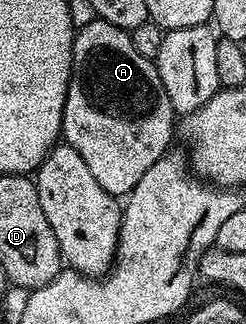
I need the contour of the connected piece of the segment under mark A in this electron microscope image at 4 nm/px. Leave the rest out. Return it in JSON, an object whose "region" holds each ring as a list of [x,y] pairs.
{"region":[[[98,19],[78,26],[75,42],[73,43],[73,51],[71,52],[71,82],[65,99],[61,137],[66,144],[73,147],[73,151],[77,151],[77,155],[81,155],[81,159],[85,159],[85,167],[89,167],[89,172],[92,173],[93,179],[97,179],[97,183],[101,183],[101,187],[105,187],[105,191],[113,194],[115,198],[122,198],[130,193],[133,187],[137,187],[137,179],[141,179],[141,175],[145,175],[145,171],[149,171],[149,167],[153,167],[153,163],[157,163],[163,157],[163,154],[172,148],[171,132],[174,129],[176,132],[177,114],[171,105],[169,95],[165,95],[165,87],[161,83],[159,68],[157,68],[154,61],[145,59],[145,55],[140,55],[137,47],[133,47],[133,39],[130,32],[121,27],[113,27],[113,23],[105,23]]]}

